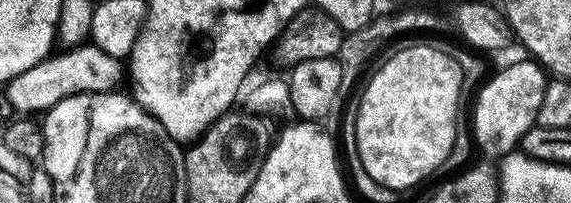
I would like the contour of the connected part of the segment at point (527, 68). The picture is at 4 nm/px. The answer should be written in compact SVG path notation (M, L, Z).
M525 60L514 61L491 77L489 74L476 93L473 136L486 137L486 153L495 159L513 153L521 146L522 137L538 120L540 103L544 103L548 74L537 61Z

